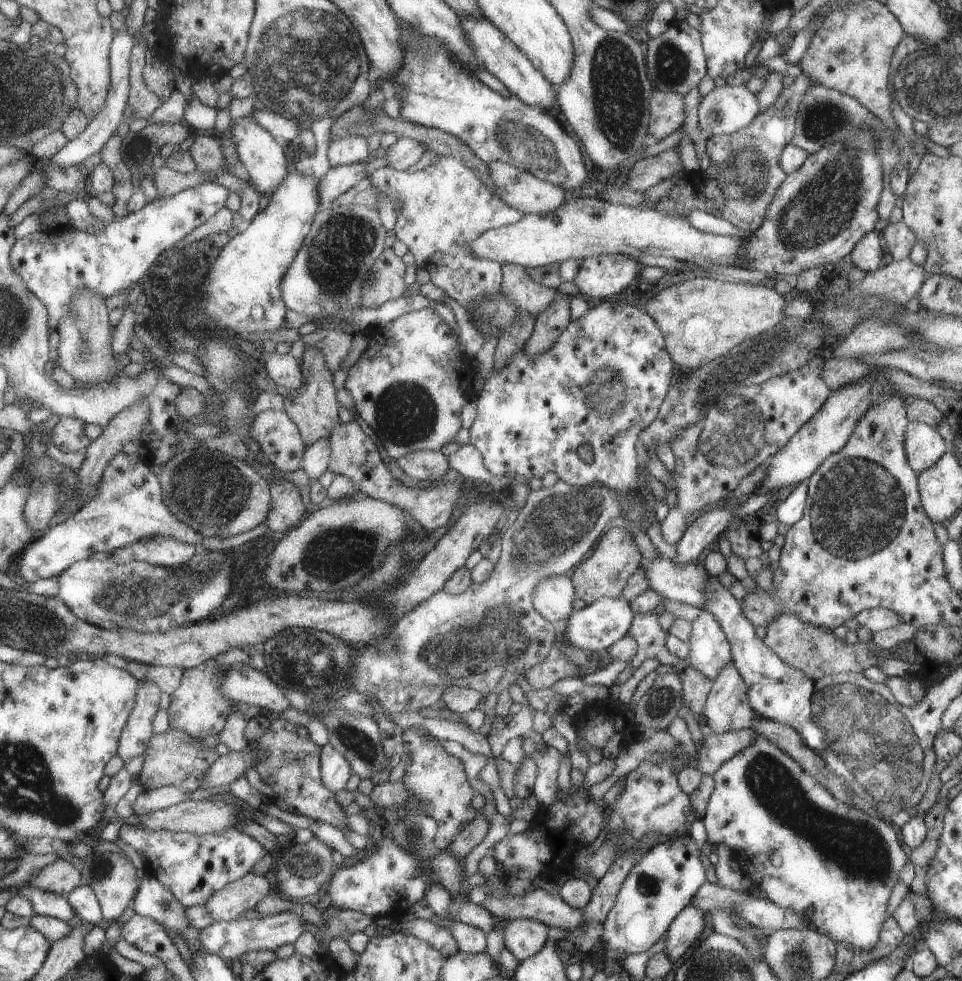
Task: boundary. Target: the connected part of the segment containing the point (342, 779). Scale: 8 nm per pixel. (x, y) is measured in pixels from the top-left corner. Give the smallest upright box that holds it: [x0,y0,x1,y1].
[322,744,352,792]

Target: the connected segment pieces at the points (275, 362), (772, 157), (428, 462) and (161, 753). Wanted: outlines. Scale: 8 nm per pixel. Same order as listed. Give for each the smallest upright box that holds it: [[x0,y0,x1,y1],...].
[[265,352,304,392],[655,74,816,233],[397,450,450,482],[139,729,219,793]]

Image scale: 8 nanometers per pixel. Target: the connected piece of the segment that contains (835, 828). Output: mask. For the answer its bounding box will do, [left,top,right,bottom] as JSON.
[701,735,909,954]

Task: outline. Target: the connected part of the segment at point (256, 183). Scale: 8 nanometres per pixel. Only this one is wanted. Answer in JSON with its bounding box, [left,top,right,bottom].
[232,116,291,196]

